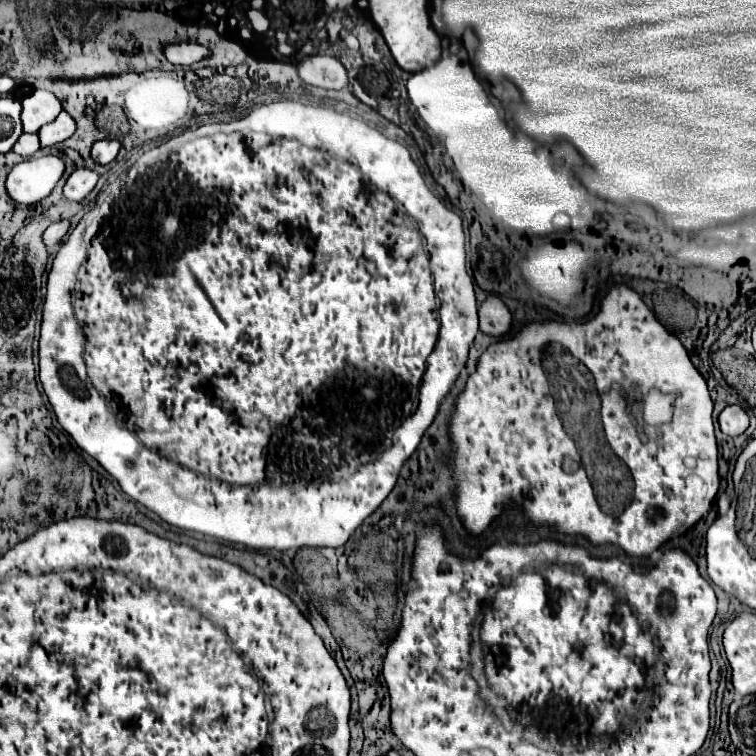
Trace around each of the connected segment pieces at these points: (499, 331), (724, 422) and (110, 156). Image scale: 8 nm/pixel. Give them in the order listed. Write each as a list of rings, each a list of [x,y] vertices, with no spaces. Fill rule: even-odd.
[[[487,297],[479,307],[479,323],[481,331],[491,337],[503,337],[511,329],[511,313],[497,297]]]
[[[727,405],[721,411],[721,415],[719,415],[719,427],[721,427],[721,431],[725,435],[737,437],[737,435],[741,435],[741,433],[747,431],[749,417],[747,417],[747,413],[745,413],[743,407],[739,407],[739,405]]]
[[[101,139],[101,141],[97,141],[95,145],[93,145],[93,149],[91,149],[91,159],[95,161],[95,163],[99,163],[99,165],[107,165],[107,163],[111,163],[115,157],[117,157],[117,151],[119,151],[119,141],[115,141],[115,139]]]

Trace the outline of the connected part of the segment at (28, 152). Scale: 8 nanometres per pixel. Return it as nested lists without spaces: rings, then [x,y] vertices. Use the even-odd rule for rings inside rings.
[[[23,133],[17,143],[13,145],[13,153],[21,155],[21,157],[31,157],[39,151],[39,135],[29,135],[29,133]]]

